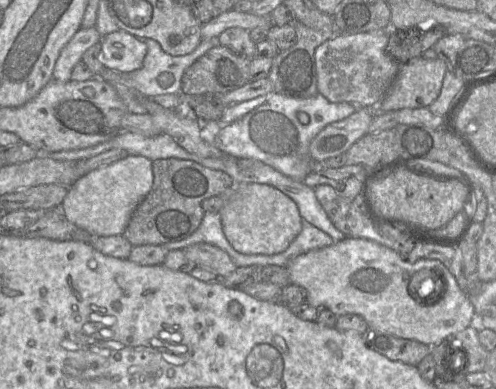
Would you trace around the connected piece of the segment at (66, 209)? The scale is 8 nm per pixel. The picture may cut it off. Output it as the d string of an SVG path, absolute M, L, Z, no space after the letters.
M129 155L100 169L90 171L68 188L61 204L61 212L68 221L95 237L120 235L137 206L144 200L153 185L153 161Z

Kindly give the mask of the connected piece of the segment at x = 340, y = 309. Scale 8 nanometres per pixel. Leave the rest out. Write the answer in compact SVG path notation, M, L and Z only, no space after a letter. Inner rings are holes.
M344 238L341 241L337 241L333 243L330 246L314 249L311 251L308 251L306 253L303 253L301 255L298 255L294 259L292 259L288 265L286 266L290 281L292 284L296 284L298 286L303 287L307 292L307 299L306 303L310 304L311 306L317 308L317 309L328 309L331 312L333 312L336 316L341 316L345 314L357 314L363 317L369 327L373 327L375 329L381 330L383 332L389 333L391 335L394 335L396 337L400 338L406 338L406 339L412 339L419 341L421 343L427 344L429 346L436 346L440 344L443 341L449 341L450 339L453 339L453 337L460 331L464 330L465 328L469 327L470 325L473 325L476 323L476 312L474 309L473 304L470 301L470 298L466 292L464 292L458 285L457 280L452 275L452 273L445 267L443 263L441 263L439 260L435 259L419 259L415 262L409 262L404 259L402 259L397 252L395 252L393 249L388 248L384 245L381 245L377 242L363 239L363 238ZM421 270L432 270L435 272L432 272L432 275L436 273L436 275L439 275L440 280L443 281L443 285L440 290L440 295L438 297L434 297L432 302L421 302L420 300L415 300L408 291L408 283L411 279L411 277L421 271Z

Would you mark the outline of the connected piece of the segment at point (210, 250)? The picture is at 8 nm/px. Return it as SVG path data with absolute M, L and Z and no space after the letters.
M197 243L182 250L197 267L210 270L218 276L218 279L227 276L237 268L224 250L211 244Z

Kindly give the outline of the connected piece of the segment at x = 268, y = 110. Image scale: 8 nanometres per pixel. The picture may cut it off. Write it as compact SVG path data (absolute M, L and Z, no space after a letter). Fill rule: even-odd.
M277 92L228 106L221 118L202 122L200 136L208 144L227 155L263 162L293 180L304 182L309 187L329 185L336 187L337 180L311 172L309 145L315 136L328 124L341 121L356 111L348 102L332 103L320 93L309 98L292 98ZM298 113L308 115L309 122L302 124Z

